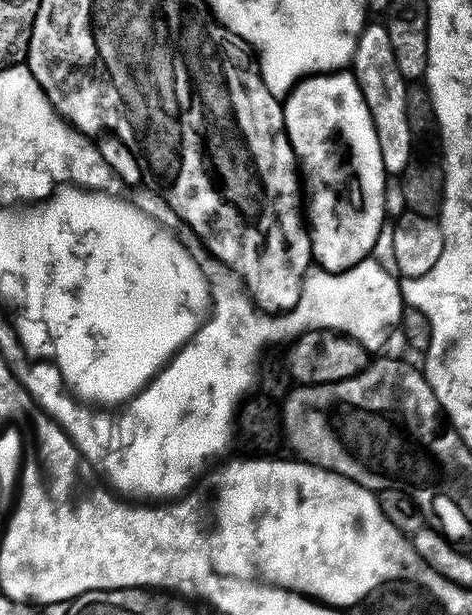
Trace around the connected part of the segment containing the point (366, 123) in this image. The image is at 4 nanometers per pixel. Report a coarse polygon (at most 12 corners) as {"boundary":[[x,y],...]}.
{"boundary":[[359,79],[283,102],[328,274],[368,261],[389,175]]}

